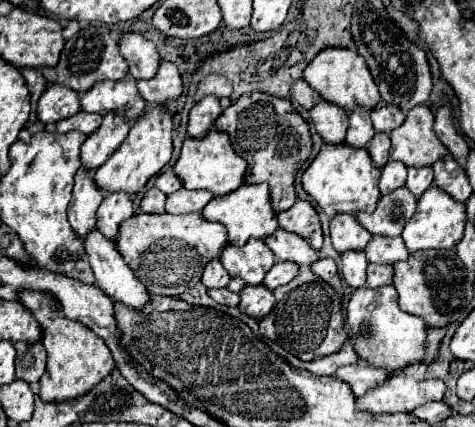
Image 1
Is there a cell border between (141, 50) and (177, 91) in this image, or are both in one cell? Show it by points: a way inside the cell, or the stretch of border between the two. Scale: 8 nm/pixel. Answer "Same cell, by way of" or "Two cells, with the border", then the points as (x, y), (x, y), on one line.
Two cells, with the border (136, 81), (149, 80), (155, 77), (157, 71), (159, 70), (160, 62), (162, 61)

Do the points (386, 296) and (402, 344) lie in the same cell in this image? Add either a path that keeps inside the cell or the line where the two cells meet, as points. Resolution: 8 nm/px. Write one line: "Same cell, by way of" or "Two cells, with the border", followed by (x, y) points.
Same cell, by way of (398, 342)

